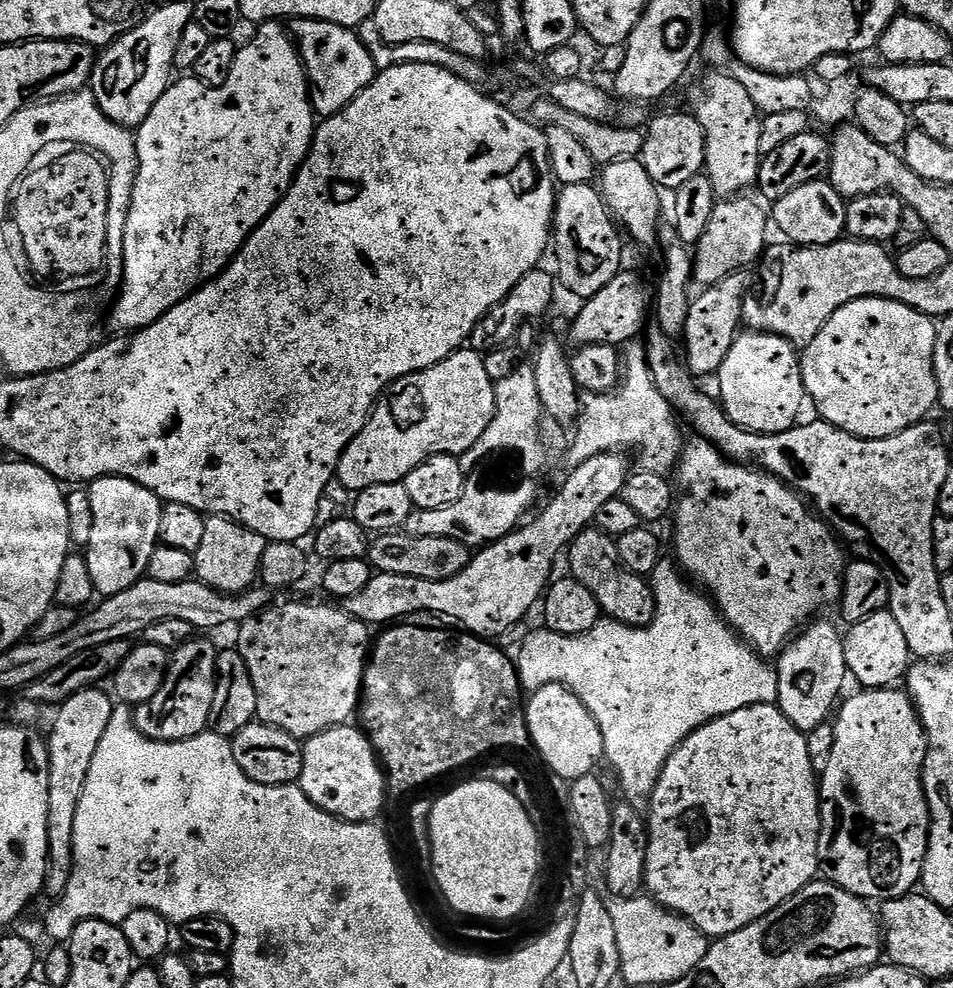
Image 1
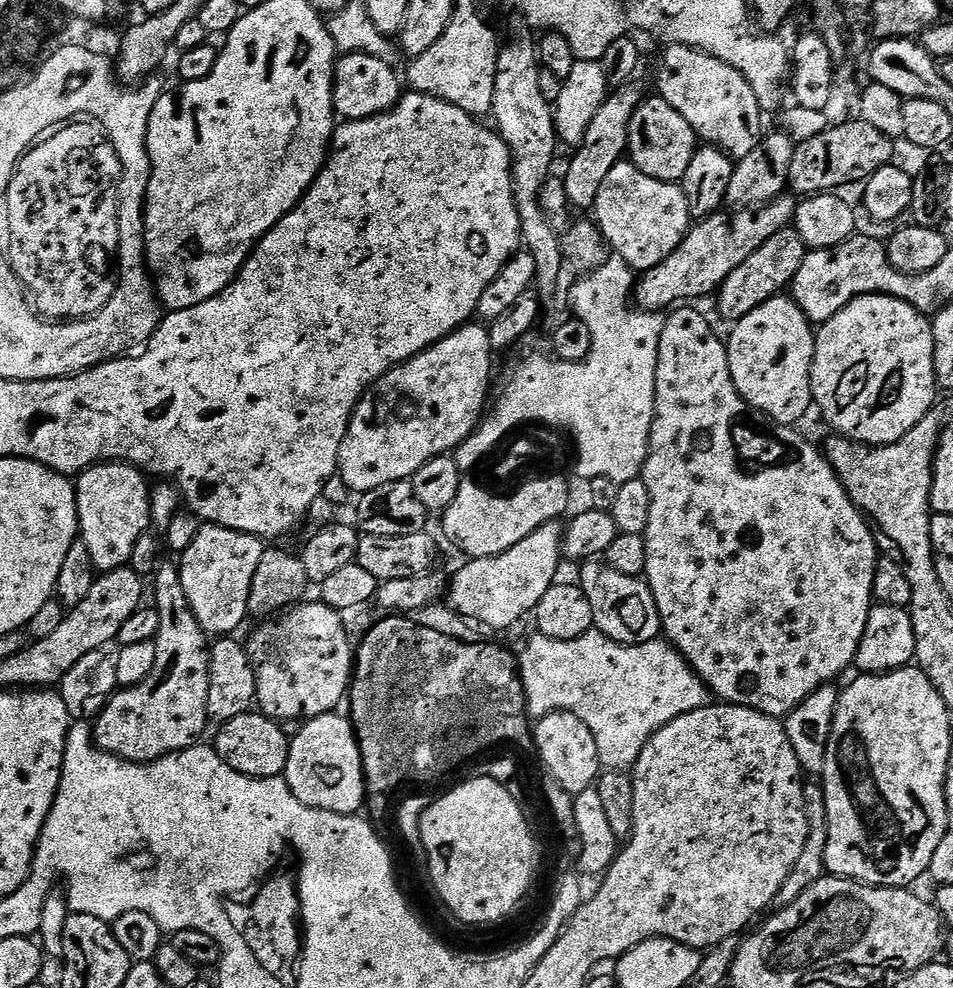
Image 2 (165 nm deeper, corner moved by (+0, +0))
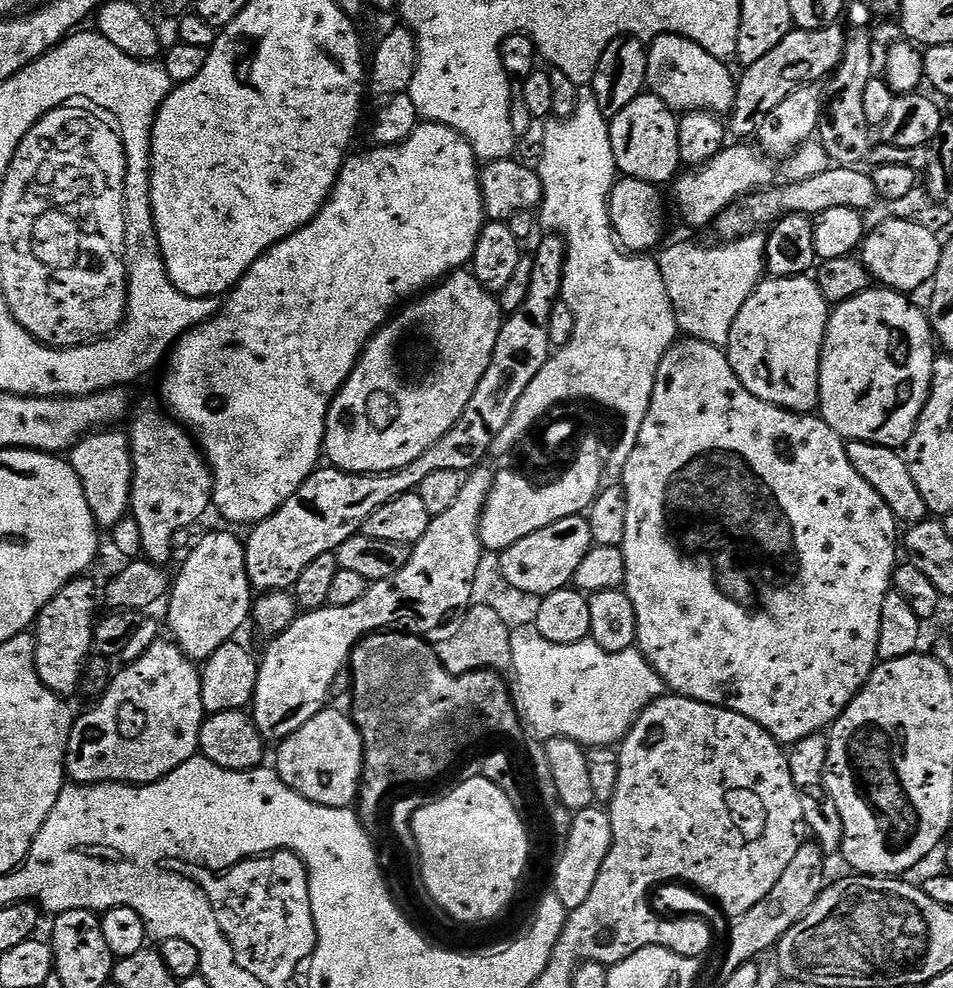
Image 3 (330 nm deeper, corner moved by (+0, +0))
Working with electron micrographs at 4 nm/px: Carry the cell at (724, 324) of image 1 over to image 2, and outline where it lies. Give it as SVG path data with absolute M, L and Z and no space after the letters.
M796 227L778 230L770 242L758 246L758 250L754 250L754 254L750 254L750 258L746 258L746 262L742 262L742 266L738 266L738 270L734 270L734 274L730 274L730 278L720 284L714 301L720 307L721 318L727 322L741 320L750 314L750 310L762 306L762 302L781 295L791 285L794 274L802 270L805 255L806 249Z

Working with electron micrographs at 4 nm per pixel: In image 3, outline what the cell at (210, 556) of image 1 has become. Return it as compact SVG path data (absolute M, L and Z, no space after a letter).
M208 532L204 537L197 539L195 543L192 544L190 551L184 557L184 565L180 568L180 573L175 573L174 583L170 588L170 595L167 597L166 605L168 604L168 624L166 620L166 628L168 628L172 633L170 633L171 639L178 645L186 655L197 662L203 662L210 658L210 654L214 654L214 650L218 650L218 646L229 643L233 639L232 636L240 627L245 623L249 623L250 617L252 615L252 605L254 601L254 589L251 582L248 580L247 568L246 568L246 554L244 553L245 541L236 536L231 536L228 532Z

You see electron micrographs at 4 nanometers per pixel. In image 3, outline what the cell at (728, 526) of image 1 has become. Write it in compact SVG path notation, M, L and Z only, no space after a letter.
M680 338L664 355L662 362L658 362L658 378L654 382L650 410L646 414L646 422L642 422L642 430L638 434L634 454L630 454L626 466L622 469L622 476L624 476L622 483L626 490L626 536L622 538L619 546L624 555L624 586L622 590L628 595L634 608L635 647L639 648L640 653L650 662L650 666L654 666L654 670L662 677L665 689L677 696L685 696L715 708L725 708L731 712L742 714L746 718L750 718L750 722L758 722L758 726L765 728L782 746L797 744L799 740L808 738L810 734L831 729L832 723L844 713L846 706L864 688L877 666L876 651L878 650L878 630L882 626L882 601L886 599L888 592L893 591L892 572L898 563L898 557L896 557L896 552L898 556L898 532L896 536L898 521L891 512L890 506L882 500L882 495L878 494L878 491L874 490L869 482L866 482L866 479L862 478L862 475L858 474L857 470L854 470L854 466L850 464L844 437L839 436L825 420L820 419L819 415L790 412L786 408L779 408L754 394L750 394L750 390L746 390L746 386L742 386L738 374L734 374L725 349L715 348L710 342Z

